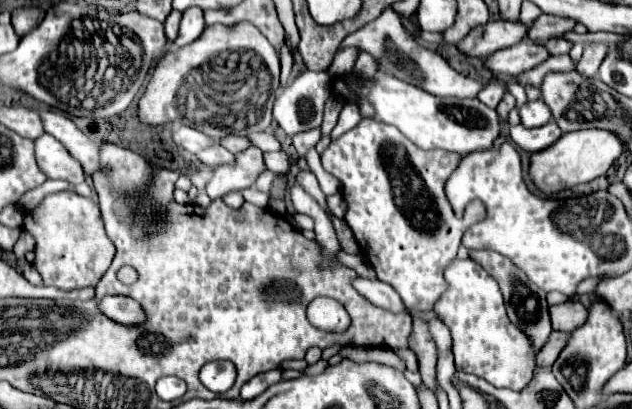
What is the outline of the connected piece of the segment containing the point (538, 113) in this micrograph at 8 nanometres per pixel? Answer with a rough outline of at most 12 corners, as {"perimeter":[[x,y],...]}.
{"perimeter":[[528,100],[518,112],[522,126],[540,128],[552,120],[542,100]]}

